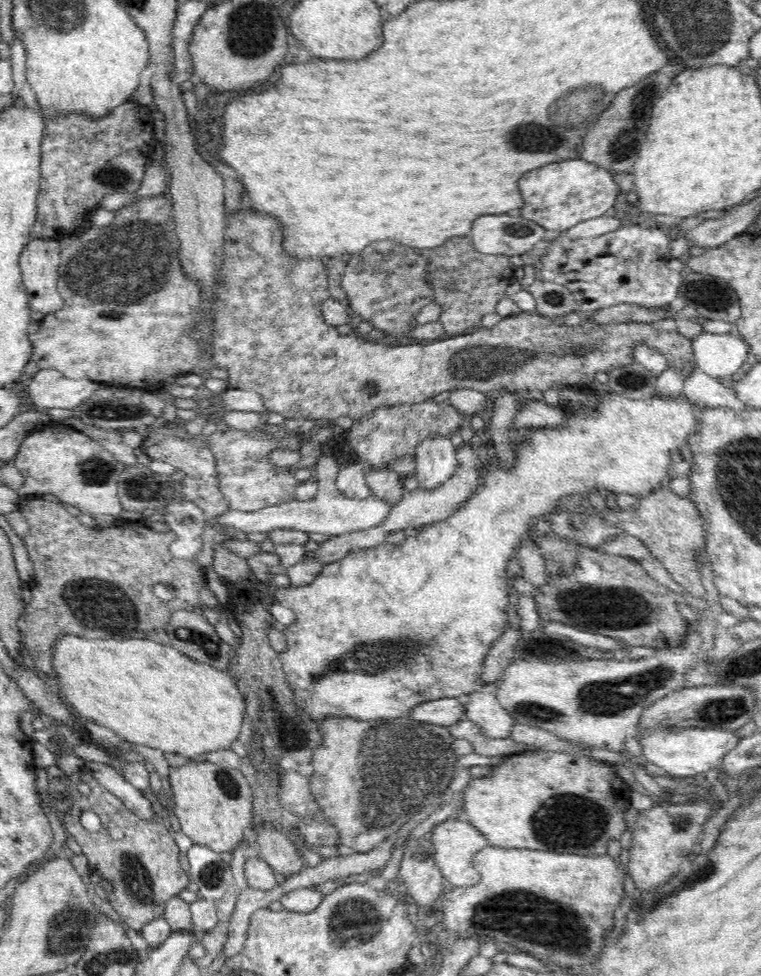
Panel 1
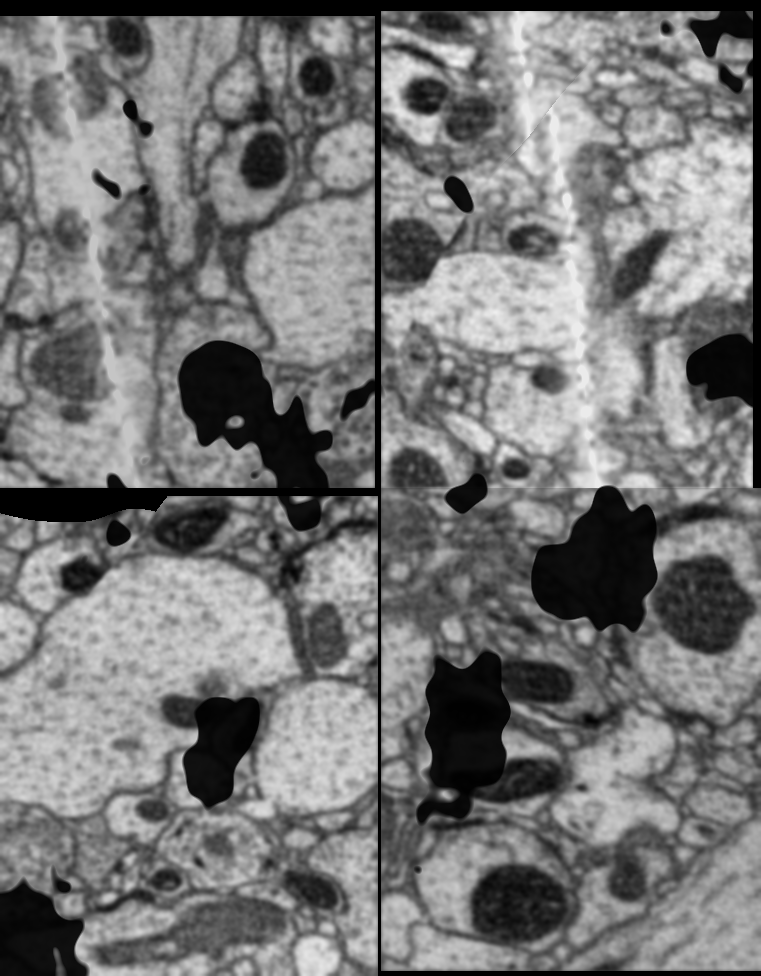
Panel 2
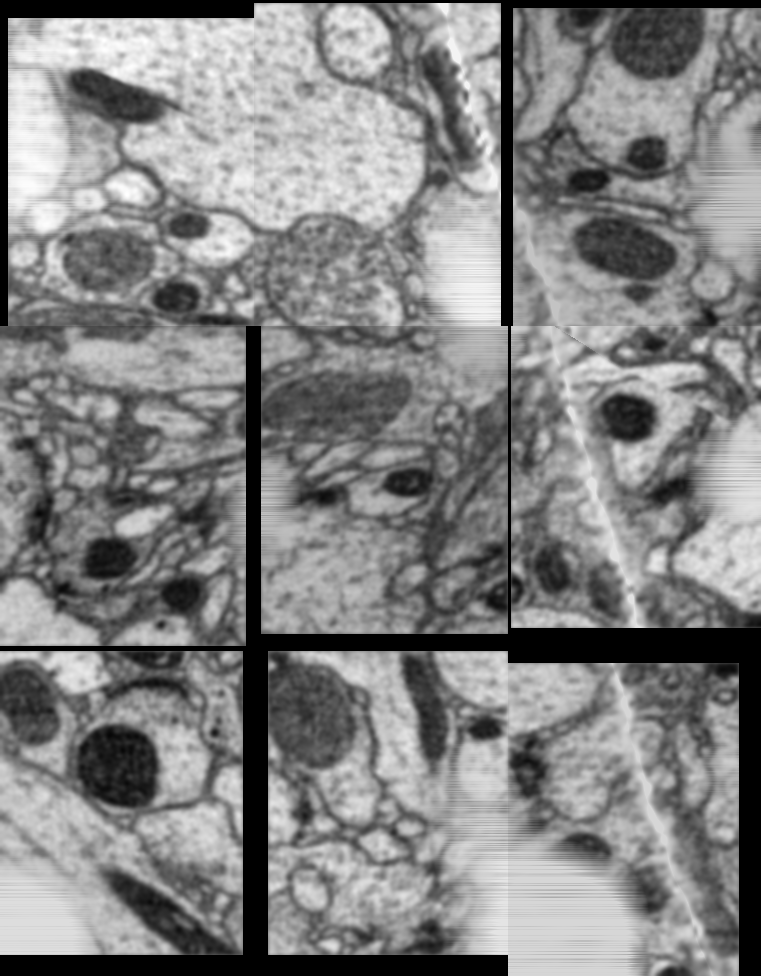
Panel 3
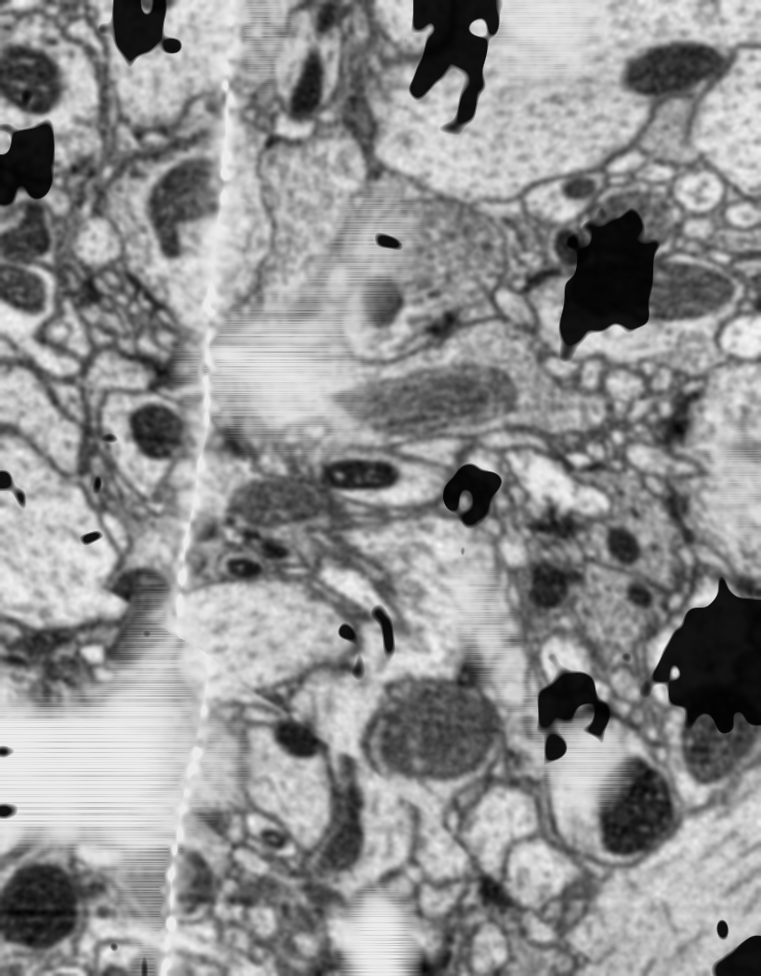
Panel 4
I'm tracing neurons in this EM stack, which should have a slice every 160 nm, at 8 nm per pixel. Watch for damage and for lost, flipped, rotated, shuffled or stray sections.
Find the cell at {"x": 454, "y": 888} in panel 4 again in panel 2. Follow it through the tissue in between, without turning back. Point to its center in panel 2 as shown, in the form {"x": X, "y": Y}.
{"x": 633, "y": 486}

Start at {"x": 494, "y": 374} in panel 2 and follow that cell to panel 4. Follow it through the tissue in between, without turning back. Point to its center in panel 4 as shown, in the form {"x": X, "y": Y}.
{"x": 285, "y": 768}

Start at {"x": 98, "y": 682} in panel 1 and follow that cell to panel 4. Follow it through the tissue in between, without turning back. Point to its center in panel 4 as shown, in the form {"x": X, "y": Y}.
{"x": 261, "y": 629}

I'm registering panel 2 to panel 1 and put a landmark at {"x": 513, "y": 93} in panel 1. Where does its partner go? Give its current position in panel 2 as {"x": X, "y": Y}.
{"x": 155, "y": 664}

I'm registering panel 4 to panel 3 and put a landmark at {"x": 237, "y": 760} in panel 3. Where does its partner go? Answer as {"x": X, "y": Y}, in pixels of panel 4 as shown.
{"x": 508, "y": 794}

